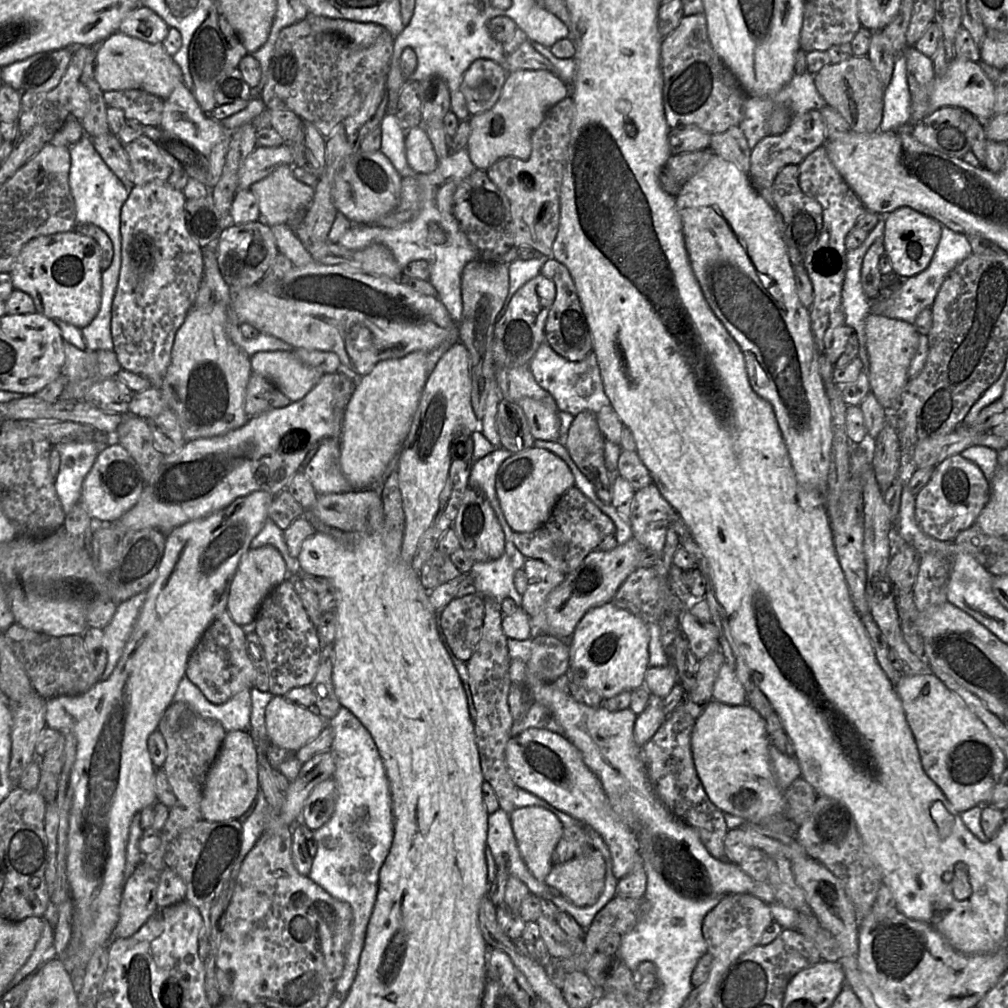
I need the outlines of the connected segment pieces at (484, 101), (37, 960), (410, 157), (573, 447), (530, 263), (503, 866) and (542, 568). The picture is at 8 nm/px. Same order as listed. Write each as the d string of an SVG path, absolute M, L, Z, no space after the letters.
M477 59L468 67L460 92L470 115L489 110L497 102L506 75L502 66L490 59Z
M43 917L44 927L39 941L27 962L18 970L7 989L17 986L25 977L35 972L47 961L56 958L54 928Z
M422 126L404 130L404 143L407 162L414 171L431 173L436 169L438 159Z
M583 411L573 417L564 445L579 470L594 486L598 497L611 504L614 483L605 466L605 440L596 413Z
M552 255L540 257L532 260L516 259L508 265L509 288L501 310L497 315L496 321L505 313L508 303L516 291L526 282L540 274L541 268L547 260L553 259Z
M501 808L489 814L486 843L495 860L497 870L504 870L525 883L536 896L551 899L548 886L529 871L519 852L510 817Z
M533 558L527 559L525 561L523 565L523 569L528 579L528 586L526 591L522 594L523 598L522 598L522 603L520 607L527 613L527 615L531 620L532 638L536 637L537 635L548 635L548 634L537 634L537 630L538 628L545 628L545 619L546 619L545 607L546 607L546 601L547 601L548 595L565 580L566 575L552 568L542 560L533 559Z

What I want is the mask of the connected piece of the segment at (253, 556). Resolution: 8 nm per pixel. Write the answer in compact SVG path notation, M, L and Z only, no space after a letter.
M273 546L249 549L241 558L232 579L227 602L227 611L232 620L244 627L254 623L258 609L272 589L287 579L287 567L280 552Z

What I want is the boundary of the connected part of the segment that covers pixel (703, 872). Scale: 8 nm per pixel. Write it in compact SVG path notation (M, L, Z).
M511 660L512 683L525 684L534 700L552 711L564 736L580 751L585 764L598 777L613 814L635 837L645 870L656 871L670 889L693 901L751 893L754 880L736 863L713 857L698 832L676 818L657 796L647 773L642 747L634 740L637 715L630 708L612 712L603 706L594 708L580 704L570 693L553 689L553 683L527 679L526 666L521 660Z

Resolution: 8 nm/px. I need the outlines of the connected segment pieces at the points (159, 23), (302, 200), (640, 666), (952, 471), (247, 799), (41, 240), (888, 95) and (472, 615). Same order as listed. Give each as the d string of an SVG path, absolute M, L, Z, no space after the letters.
M139 6L123 19L118 31L155 44L165 40L169 27L167 23L152 9Z
M280 165L250 186L259 206L259 219L269 227L286 224L299 211L308 210L314 189L292 175L292 167Z
M612 601L589 610L569 640L570 679L595 691L604 700L645 684L649 667L650 631L648 625Z
M959 455L948 457L935 467L928 483L916 494L915 518L920 529L929 537L938 541L952 541L956 536L975 524L990 496L990 482L974 462Z
M247 731L227 732L216 760L208 772L200 803L205 820L239 819L256 799L259 789L256 745Z
M75 230L31 239L10 272L14 289L31 296L37 313L80 329L89 325L99 311L101 274L99 245Z
M903 55L896 58L891 80L883 98L883 115L878 130L897 131L910 122L911 97L908 87L906 59Z
M477 592L455 597L443 608L438 627L456 658L471 659L481 638L484 615L485 598Z

